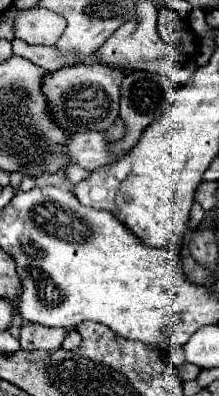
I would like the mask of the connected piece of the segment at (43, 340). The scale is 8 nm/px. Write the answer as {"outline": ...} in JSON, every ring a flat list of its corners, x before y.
{"outline":[[29,323,21,327,19,341,21,341,23,351,39,351,39,349,55,351,61,347,61,341,65,335,67,335,67,329]]}

